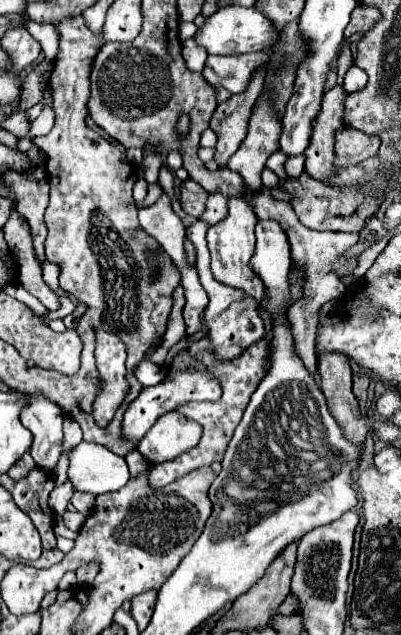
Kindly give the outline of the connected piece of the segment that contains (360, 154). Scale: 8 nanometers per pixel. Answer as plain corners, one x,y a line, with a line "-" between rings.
341,128
335,136
335,164
337,166
357,166
363,160
375,156
379,152
381,140
379,136
361,134
353,128

